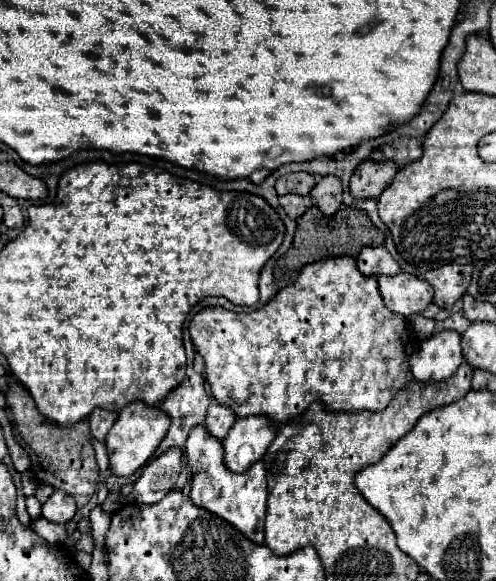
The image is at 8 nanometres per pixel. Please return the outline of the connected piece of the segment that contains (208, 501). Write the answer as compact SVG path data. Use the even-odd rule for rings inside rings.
M205 426L193 428L187 440L187 458L189 466L193 470L191 478L191 500L213 512L215 516L227 520L237 530L241 530L251 542L263 544L263 522L265 522L265 502L267 502L267 480L265 480L265 468L263 464L253 464L243 474L229 472L223 464L223 445L219 440L213 440L209 432L205 432Z

